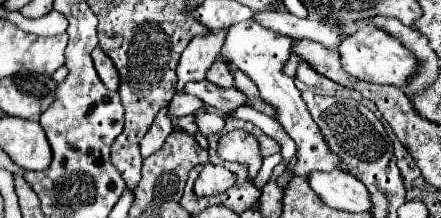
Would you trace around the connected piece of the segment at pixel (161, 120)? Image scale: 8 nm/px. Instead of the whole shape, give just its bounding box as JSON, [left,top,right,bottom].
[141,107,173,157]

